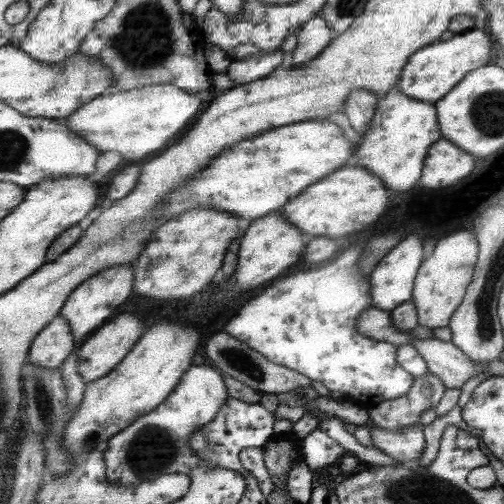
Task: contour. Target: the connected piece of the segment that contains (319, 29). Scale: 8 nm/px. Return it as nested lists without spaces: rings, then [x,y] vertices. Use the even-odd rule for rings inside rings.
[[[314,17],[302,25],[297,34],[298,44],[293,52],[292,67],[302,66],[314,60],[326,46],[332,43],[334,33],[322,17]]]

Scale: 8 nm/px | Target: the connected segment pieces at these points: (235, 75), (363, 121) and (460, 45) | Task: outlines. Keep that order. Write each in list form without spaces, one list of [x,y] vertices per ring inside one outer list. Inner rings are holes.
[[[280,48],[260,57],[248,57],[248,59],[233,61],[226,70],[226,74],[236,85],[265,79],[281,64],[282,56],[284,56],[282,51]]]
[[[354,89],[354,92],[350,93],[350,97],[346,99],[344,113],[348,116],[352,128],[360,136],[366,135],[368,132],[368,125],[376,113],[379,99],[380,97],[364,89]]]
[[[478,28],[466,31],[466,34],[458,34],[448,42],[425,46],[410,57],[396,89],[420,102],[438,102],[452,92],[464,80],[466,74],[490,62],[490,46],[492,42],[488,34]]]

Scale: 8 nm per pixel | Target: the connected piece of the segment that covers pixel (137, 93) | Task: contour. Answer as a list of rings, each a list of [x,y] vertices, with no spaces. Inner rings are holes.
[[[174,83],[150,85],[129,91],[114,90],[98,96],[72,114],[66,123],[102,152],[119,152],[128,160],[140,160],[162,150],[176,132],[188,126],[188,120],[200,110],[200,93],[188,93]]]

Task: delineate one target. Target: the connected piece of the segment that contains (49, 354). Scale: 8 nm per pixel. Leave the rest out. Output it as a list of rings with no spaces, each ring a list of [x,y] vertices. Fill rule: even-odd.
[[[58,317],[44,329],[34,341],[29,362],[48,370],[62,368],[66,360],[77,350],[76,337],[70,321]]]

